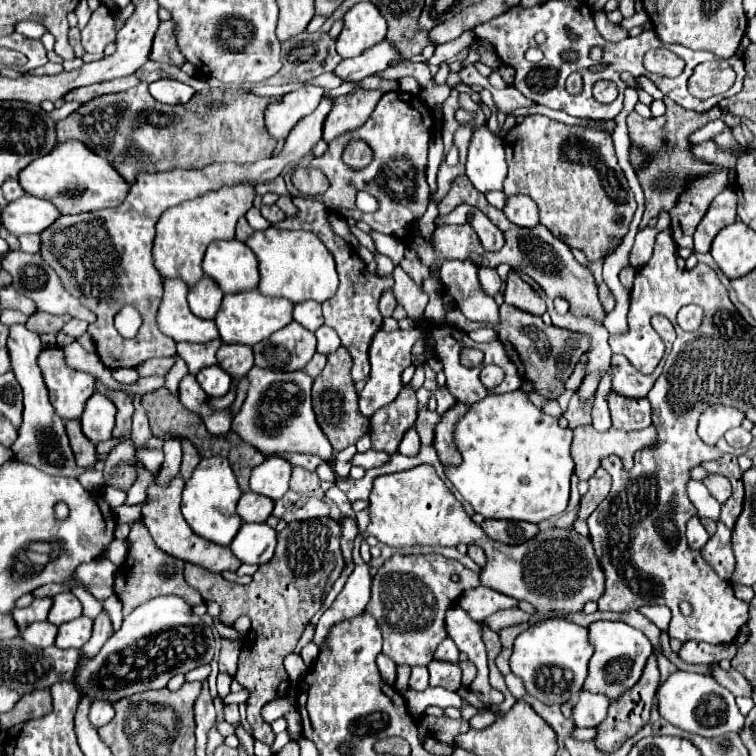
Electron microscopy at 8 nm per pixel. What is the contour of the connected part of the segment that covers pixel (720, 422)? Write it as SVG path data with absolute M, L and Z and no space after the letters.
M709 406L701 418L699 418L699 426L697 426L697 432L699 432L699 438L709 444L709 446L715 446L719 438L723 438L723 434L733 428L733 426L741 426L741 420L743 420L743 412L739 412L737 408L733 406Z

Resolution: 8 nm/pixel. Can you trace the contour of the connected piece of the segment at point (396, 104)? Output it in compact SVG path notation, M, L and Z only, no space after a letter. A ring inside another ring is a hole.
M407 92L383 94L371 118L363 124L363 128L335 138L321 158L313 158L309 162L309 166L319 168L329 180L329 190L325 194L315 196L315 200L323 202L331 212L339 212L341 216L351 216L353 220L367 222L377 232L405 238L409 234L409 226L417 222L427 210L429 184L425 178L425 168L431 126L433 112L423 104L419 96ZM355 138L365 140L375 152L375 160L363 170L351 170L342 161L342 153L348 140ZM359 190L365 190L379 200L377 212L365 214L355 208L355 196Z

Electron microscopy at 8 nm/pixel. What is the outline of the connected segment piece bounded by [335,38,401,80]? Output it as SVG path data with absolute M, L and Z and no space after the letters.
M381 40L373 48L365 50L361 56L341 60L341 64L335 68L335 74L343 80L361 80L365 76L383 72L391 66L391 62L401 60L401 52L389 44L389 40Z

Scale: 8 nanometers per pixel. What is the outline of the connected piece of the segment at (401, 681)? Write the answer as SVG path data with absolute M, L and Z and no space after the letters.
M397 666L397 680L395 680L395 688L397 688L401 694L405 694L405 692L409 690L409 686L407 686L407 682L409 682L409 672L411 672L409 666Z

